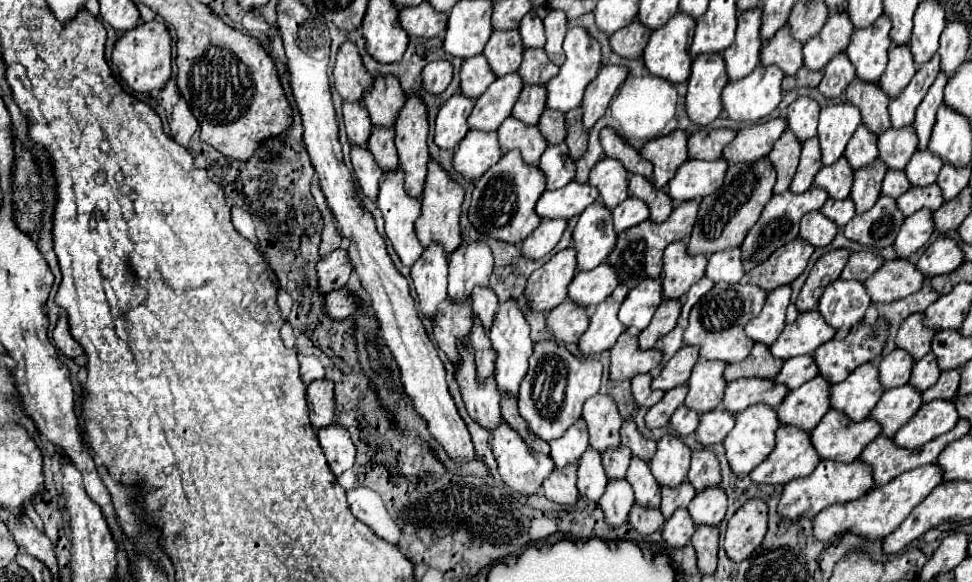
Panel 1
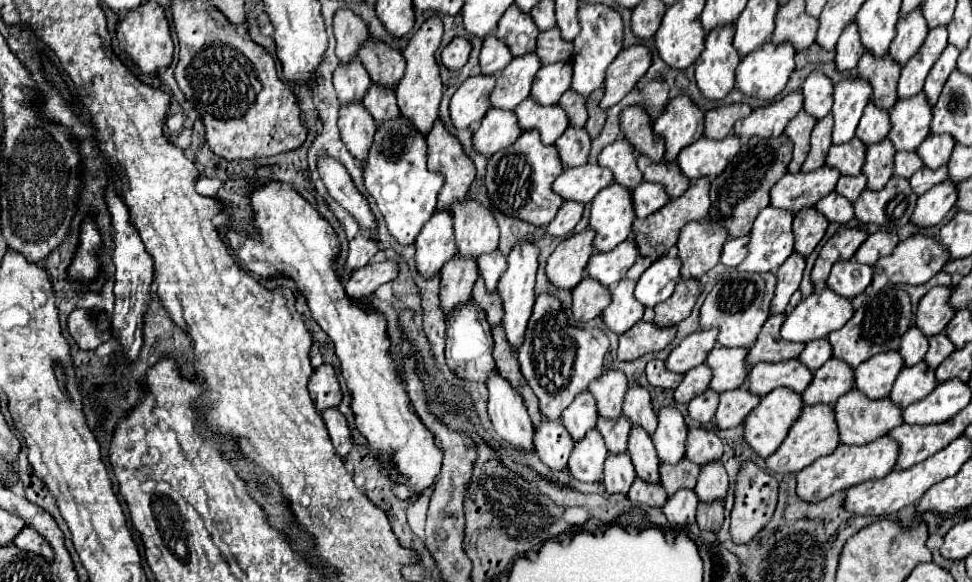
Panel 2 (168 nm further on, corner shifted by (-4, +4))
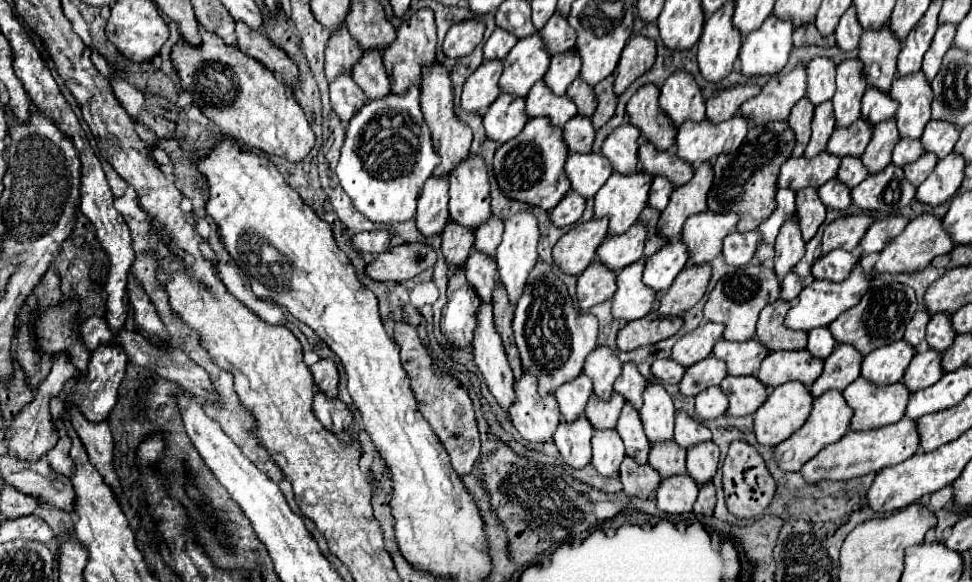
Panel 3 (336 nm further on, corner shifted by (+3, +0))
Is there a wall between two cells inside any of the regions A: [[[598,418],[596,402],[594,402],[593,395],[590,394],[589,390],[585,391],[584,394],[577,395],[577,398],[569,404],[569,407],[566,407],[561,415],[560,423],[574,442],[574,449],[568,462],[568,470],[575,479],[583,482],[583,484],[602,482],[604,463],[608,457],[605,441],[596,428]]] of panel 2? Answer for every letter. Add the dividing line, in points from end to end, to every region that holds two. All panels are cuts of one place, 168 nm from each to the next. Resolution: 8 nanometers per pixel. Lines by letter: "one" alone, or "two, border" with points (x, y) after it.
A: two, border (595, 428), (593, 427), (583, 438), (574, 442)

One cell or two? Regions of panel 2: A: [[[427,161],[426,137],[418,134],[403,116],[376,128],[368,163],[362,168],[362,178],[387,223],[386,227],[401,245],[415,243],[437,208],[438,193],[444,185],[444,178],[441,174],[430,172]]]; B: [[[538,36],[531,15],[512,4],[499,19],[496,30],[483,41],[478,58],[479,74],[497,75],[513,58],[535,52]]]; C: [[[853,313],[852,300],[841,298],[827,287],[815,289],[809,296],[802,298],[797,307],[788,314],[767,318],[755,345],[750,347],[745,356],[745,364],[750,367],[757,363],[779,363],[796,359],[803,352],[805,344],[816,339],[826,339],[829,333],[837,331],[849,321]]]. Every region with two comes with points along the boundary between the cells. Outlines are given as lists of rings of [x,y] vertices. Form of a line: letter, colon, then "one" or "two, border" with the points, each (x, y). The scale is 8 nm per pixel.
A: one
B: two, border (493, 33), (504, 45), (514, 57)
C: two, border (786, 314), (779, 329), (780, 336), (785, 341), (802, 342), (804, 344)

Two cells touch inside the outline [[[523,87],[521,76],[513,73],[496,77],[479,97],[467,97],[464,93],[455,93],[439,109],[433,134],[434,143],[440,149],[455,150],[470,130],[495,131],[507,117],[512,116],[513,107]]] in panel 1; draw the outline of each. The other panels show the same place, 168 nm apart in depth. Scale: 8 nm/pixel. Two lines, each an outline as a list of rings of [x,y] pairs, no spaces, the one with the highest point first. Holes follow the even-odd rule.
[[[519,74],[496,77],[487,89],[476,97],[475,107],[468,117],[470,130],[495,131],[501,123],[512,116],[515,102],[523,90]]]
[[[457,92],[449,97],[439,109],[433,137],[440,149],[451,149],[459,145],[470,131],[468,117],[475,107],[476,98]]]

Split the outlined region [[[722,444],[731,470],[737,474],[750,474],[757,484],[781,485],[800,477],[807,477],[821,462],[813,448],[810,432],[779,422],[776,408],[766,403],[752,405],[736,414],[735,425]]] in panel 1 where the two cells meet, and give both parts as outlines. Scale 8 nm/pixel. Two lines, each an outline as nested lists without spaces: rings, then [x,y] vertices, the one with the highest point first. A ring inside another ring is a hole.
[[[766,403],[752,405],[736,414],[735,425],[722,442],[731,470],[737,474],[750,474],[757,465],[767,459],[775,447],[776,431],[780,425],[782,423],[779,422],[776,408],[766,406]]]
[[[782,424],[776,431],[773,451],[751,471],[751,480],[784,487],[789,481],[810,475],[821,460],[811,444],[810,432]]]

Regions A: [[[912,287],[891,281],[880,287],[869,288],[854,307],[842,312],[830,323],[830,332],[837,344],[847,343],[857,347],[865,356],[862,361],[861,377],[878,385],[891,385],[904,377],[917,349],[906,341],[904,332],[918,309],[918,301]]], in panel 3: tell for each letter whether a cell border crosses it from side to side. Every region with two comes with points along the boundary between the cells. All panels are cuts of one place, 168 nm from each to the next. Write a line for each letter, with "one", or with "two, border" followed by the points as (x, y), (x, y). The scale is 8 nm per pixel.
A: two, border (903, 338), (878, 346), (865, 356)

